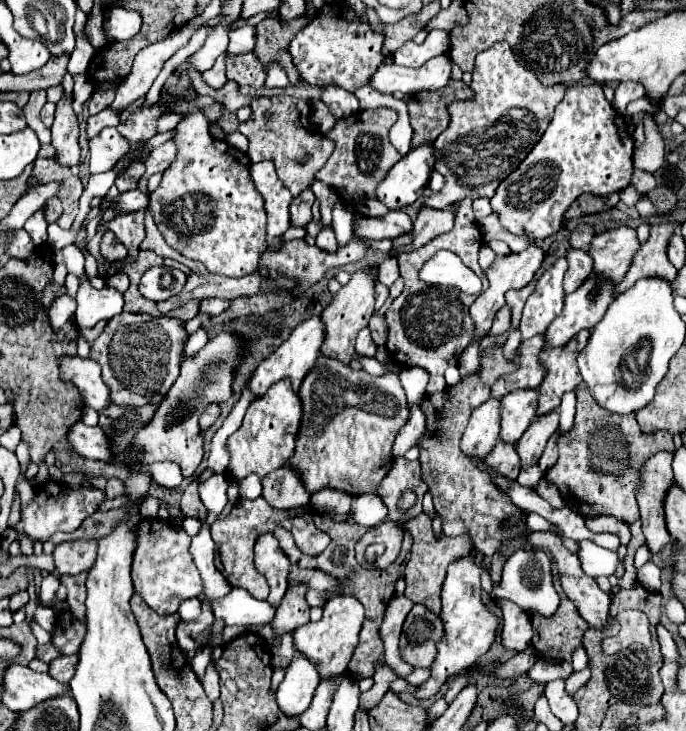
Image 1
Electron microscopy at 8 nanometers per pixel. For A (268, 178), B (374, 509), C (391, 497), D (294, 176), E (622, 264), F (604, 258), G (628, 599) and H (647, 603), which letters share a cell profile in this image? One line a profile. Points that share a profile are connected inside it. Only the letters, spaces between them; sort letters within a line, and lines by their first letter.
A
B
C
D
E F
G H

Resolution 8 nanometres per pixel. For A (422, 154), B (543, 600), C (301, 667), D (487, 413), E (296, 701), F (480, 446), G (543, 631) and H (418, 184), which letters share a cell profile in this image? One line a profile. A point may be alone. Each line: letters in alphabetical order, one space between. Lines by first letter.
A H
B
C E
D F
G

